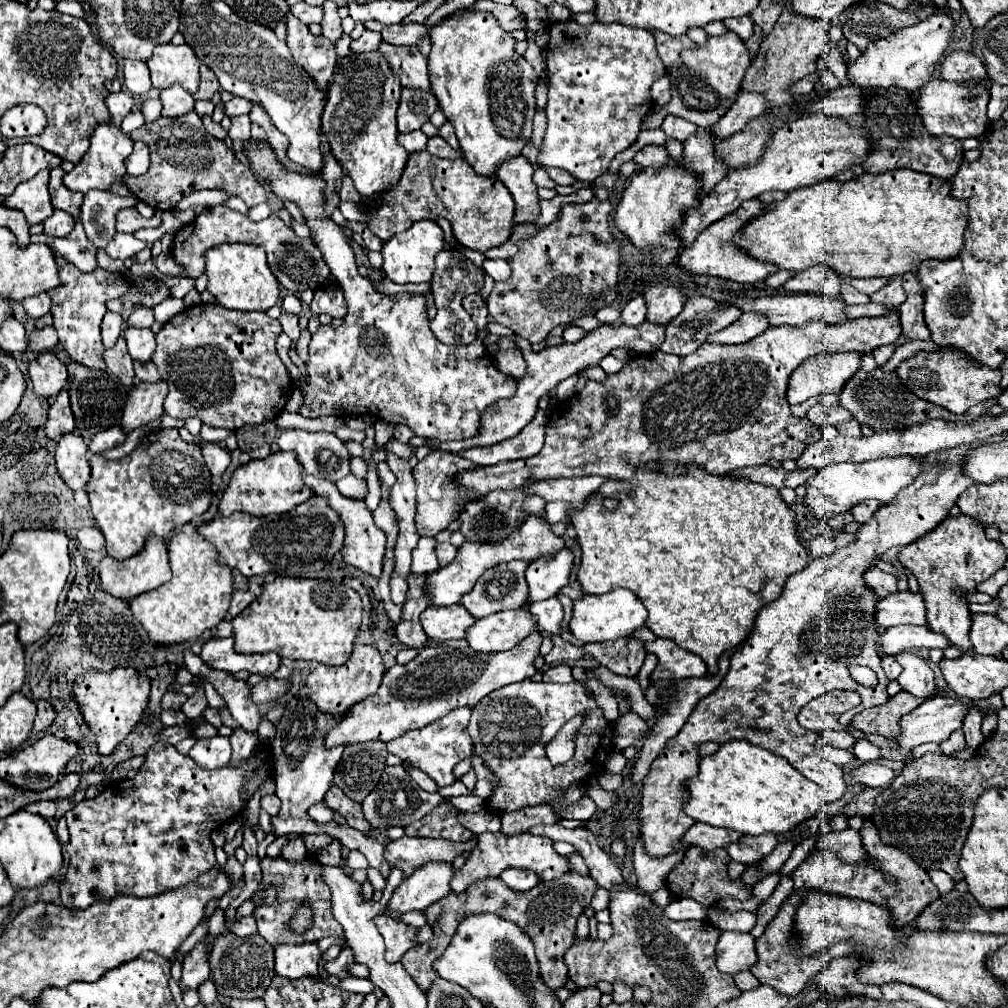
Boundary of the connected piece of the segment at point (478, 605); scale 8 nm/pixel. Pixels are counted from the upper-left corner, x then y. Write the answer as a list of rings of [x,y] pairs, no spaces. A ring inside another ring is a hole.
[[[525,560],[497,564],[485,572],[471,592],[461,598],[461,604],[475,618],[485,618],[493,612],[523,608],[527,600],[527,570]]]

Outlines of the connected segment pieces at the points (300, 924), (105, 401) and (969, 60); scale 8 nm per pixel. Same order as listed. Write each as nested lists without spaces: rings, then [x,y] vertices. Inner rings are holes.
[[[301,906],[299,912],[295,914],[291,926],[295,928],[295,932],[303,932],[309,928],[309,924],[311,924],[311,910],[307,906]]]
[[[73,360],[67,362],[67,370],[69,370],[67,392],[71,396],[71,408],[73,408],[73,414],[77,420],[75,434],[89,440],[93,434],[117,426],[121,422],[121,416],[123,416],[123,408],[125,408],[125,400],[127,400],[127,388],[119,380],[115,380],[115,376],[111,376],[109,372],[89,370],[81,364],[75,364]]]
[[[951,50],[945,54],[941,68],[939,68],[941,80],[953,80],[953,82],[985,82],[989,80],[987,70],[983,68],[981,60],[973,52],[965,50]]]

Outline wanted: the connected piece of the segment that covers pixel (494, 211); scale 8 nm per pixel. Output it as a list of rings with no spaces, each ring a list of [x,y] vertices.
[[[427,150],[413,152],[407,160],[407,168],[399,184],[387,192],[385,204],[375,206],[369,212],[369,230],[387,242],[393,234],[407,230],[413,222],[421,218],[435,220],[443,216],[451,222],[453,236],[465,248],[485,252],[489,248],[501,246],[513,234],[513,200],[507,188],[499,184],[497,176],[479,176],[463,160],[443,160],[431,156]]]

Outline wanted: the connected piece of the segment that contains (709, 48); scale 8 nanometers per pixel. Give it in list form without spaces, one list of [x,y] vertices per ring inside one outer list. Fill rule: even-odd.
[[[731,30],[721,36],[709,36],[707,44],[701,48],[683,50],[681,64],[671,66],[667,72],[671,80],[671,102],[663,106],[663,112],[689,120],[699,128],[713,126],[737,98],[739,84],[751,64],[747,54],[743,40]]]

